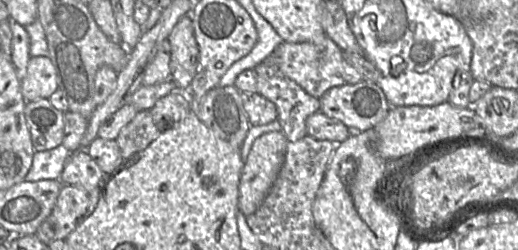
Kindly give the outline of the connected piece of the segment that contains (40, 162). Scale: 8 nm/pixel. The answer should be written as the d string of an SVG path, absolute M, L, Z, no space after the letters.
M63 144L47 151L35 151L31 168L24 181L60 180L70 155L71 152Z

